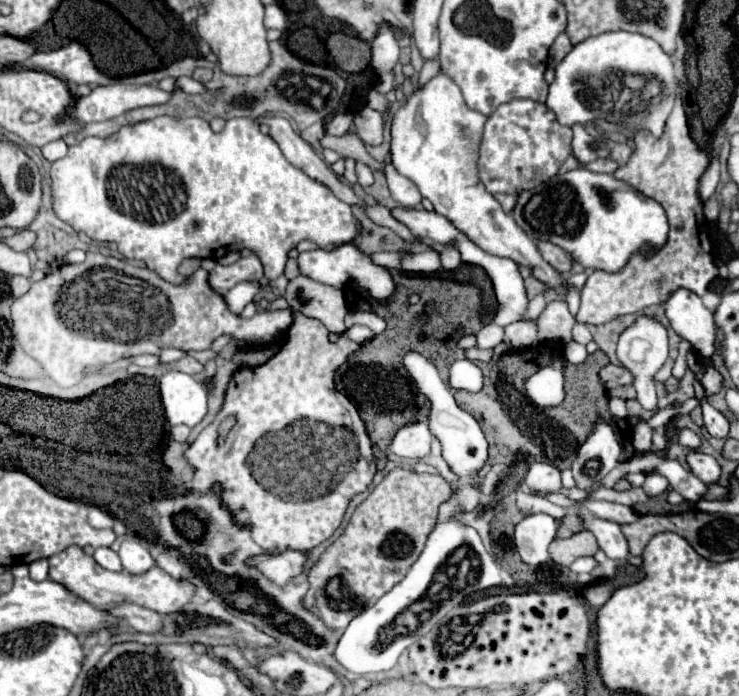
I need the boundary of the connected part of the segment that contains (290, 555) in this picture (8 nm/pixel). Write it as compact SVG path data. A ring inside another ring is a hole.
M286 548L284 552L262 552L258 556L250 556L246 566L258 568L270 582L278 586L286 586L308 566L308 552Z

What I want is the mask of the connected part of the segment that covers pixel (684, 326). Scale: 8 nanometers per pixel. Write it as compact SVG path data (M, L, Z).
M674 292L666 302L666 316L684 340L692 344L698 356L708 362L708 358L716 352L716 322L714 314L702 304L698 296L692 292Z

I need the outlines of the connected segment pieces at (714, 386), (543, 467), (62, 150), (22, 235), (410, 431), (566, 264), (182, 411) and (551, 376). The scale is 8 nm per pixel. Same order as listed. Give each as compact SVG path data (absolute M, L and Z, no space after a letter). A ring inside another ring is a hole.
M704 366L700 384L704 388L706 398L710 398L710 396L714 396L714 394L718 394L722 390L722 374L716 368L712 368L712 366Z
M536 462L536 468L532 464L524 482L530 490L536 490L536 492L552 492L552 490L562 488L560 470L552 464L544 464L544 462Z
M54 140L54 142L48 142L46 146L42 146L40 152L42 152L42 156L44 156L48 162L56 162L56 160L60 160L60 158L66 156L68 144L66 144L64 140Z
M20 230L20 232L16 232L14 236L4 238L4 242L10 244L10 248L14 248L14 250L26 252L26 250L30 250L30 248L34 246L34 242L36 242L36 234L34 234L32 230Z
M416 422L400 428L390 444L390 452L400 458L424 458L430 452L432 446L432 434L428 430L428 424Z
M540 240L540 242L538 242L538 248L540 248L544 260L546 260L548 264L552 264L558 272L570 272L570 270L572 270L572 258L570 258L562 248L558 248L556 244L542 242L542 240Z
M168 372L160 378L160 396L166 420L194 428L208 412L208 392L190 374Z
M558 358L550 366L538 370L526 382L526 394L534 404L546 408L546 406L556 406L564 400L562 368L564 368L564 358Z

